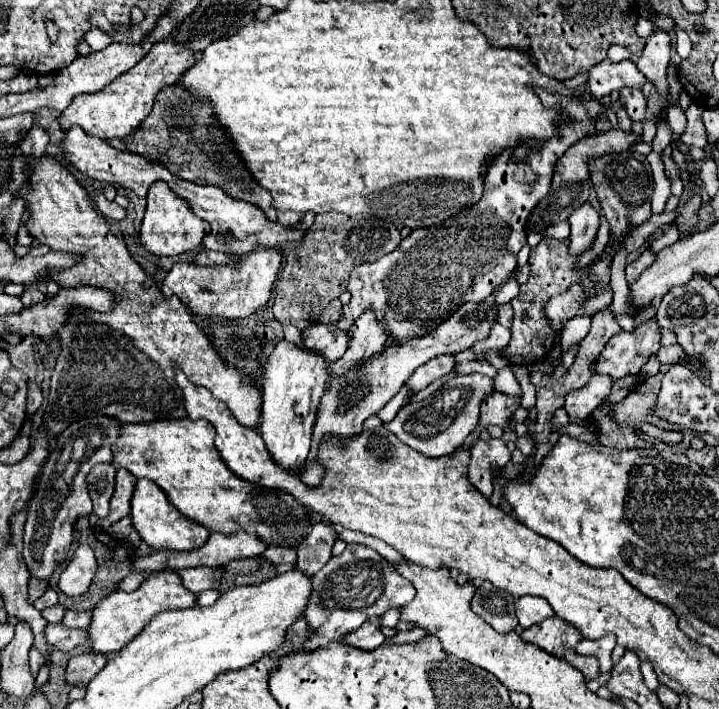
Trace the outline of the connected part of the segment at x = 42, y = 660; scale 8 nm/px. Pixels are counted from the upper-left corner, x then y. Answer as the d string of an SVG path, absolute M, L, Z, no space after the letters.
M32 647L30 649L30 669L32 669L32 675L38 675L40 667L44 667L46 663L48 663L48 659L36 647Z

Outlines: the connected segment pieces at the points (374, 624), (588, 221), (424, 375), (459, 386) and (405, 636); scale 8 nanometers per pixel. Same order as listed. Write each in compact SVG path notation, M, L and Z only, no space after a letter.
M370 617L370 621L366 621L360 629L348 633L344 637L346 645L364 649L364 651L372 651L376 647L380 647L386 641L386 637L380 631L380 619L378 617Z
M584 203L576 211L572 211L570 227L572 227L572 233L568 241L568 253L580 255L594 243L594 237L600 227L600 215L590 203Z
M454 353L434 357L432 361L424 363L420 369L416 369L416 373L408 379L408 387L412 387L412 393L418 393L418 391L426 389L430 383L434 383L436 379L448 375L452 369L454 369Z
M480 373L456 375L454 387L450 381L424 401L404 405L390 423L384 423L384 427L412 449L430 457L442 457L464 445L464 439L478 425L482 401L490 395L494 395L494 379Z
M412 629L412 631L398 631L394 637L390 637L390 643L416 643L424 637L424 629Z

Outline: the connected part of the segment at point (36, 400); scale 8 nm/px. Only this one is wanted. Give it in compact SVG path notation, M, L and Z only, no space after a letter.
M30 381L28 385L28 405L26 405L26 417L32 417L36 413L36 409L42 405L42 391L36 383Z

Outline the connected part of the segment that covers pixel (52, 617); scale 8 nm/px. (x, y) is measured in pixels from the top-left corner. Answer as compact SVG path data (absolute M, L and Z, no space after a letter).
M56 605L56 607L44 609L41 613L48 623L62 623L62 617L64 617L66 609L62 605Z

